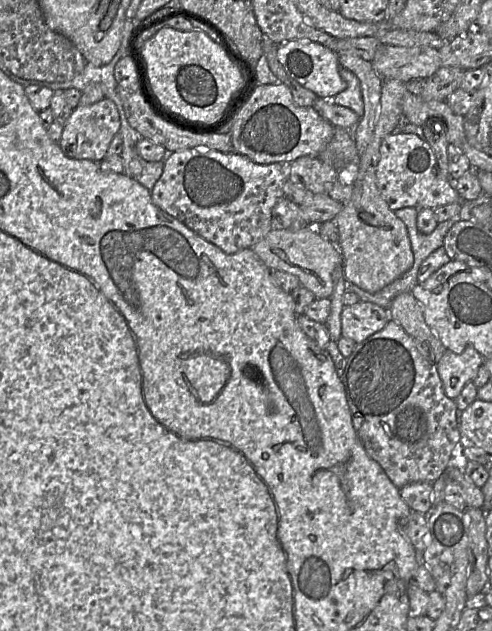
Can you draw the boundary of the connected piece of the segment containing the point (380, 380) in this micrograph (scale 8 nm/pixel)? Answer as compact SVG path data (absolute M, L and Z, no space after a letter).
M390 320L387 325L380 331L374 333L361 343L356 343L353 353L346 358L346 366L342 375L342 382L345 387L346 397L350 408L353 426L361 440L367 454L375 460L385 471L389 479L399 489L403 486L415 482L434 482L442 475L446 475L447 469L457 463L459 449L465 442L459 427L459 418L461 415L454 399L445 395L443 384L439 376L437 365L428 360L416 346L415 340L404 330L396 321Z

